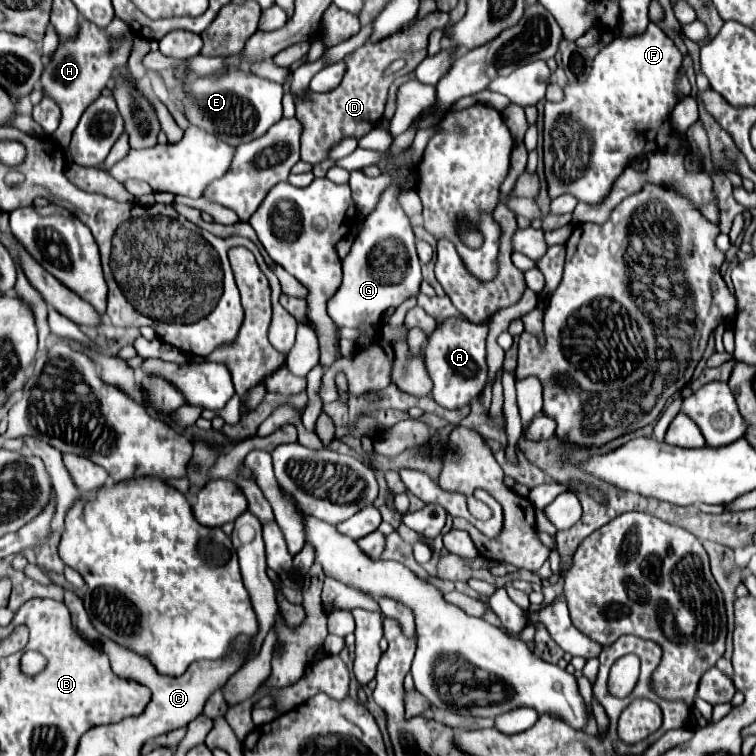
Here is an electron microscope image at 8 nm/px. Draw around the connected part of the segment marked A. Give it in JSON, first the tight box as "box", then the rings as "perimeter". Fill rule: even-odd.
{"box":[422,317,488,409],"perimeter":[[[448,317],[434,333],[428,337],[422,357],[426,363],[426,371],[432,379],[432,397],[444,409],[462,409],[470,405],[488,383],[488,367],[486,367],[486,335],[488,321],[472,323],[464,317]]]}

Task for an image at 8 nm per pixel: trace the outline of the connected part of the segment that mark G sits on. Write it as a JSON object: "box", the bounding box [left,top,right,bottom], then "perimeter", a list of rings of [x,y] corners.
{"box":[328,187,422,351],"perimeter":[[[388,187],[384,191],[378,207],[364,219],[364,225],[362,225],[350,253],[342,261],[342,265],[344,265],[342,285],[332,295],[332,299],[328,301],[328,315],[332,317],[332,321],[338,327],[350,327],[350,329],[360,331],[360,335],[354,339],[354,345],[360,351],[366,351],[368,347],[372,347],[376,343],[380,323],[382,323],[382,315],[388,307],[400,305],[406,299],[416,297],[420,293],[422,273],[420,273],[420,261],[418,261],[418,255],[416,255],[416,245],[414,245],[414,231],[410,227],[410,221],[408,221],[406,213],[402,211],[402,207],[396,201],[396,191],[398,191],[398,187]]]}

